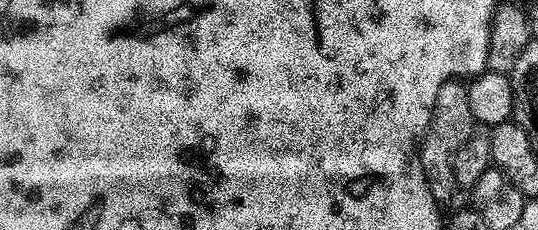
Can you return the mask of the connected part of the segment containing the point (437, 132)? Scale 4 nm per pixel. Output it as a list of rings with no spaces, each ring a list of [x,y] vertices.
[[[457,80],[445,81],[439,88],[439,94],[435,96],[435,104],[429,112],[429,123],[421,137],[421,167],[423,176],[431,188],[431,192],[437,197],[438,203],[452,196],[453,190],[458,189],[457,181],[453,175],[453,157],[475,132],[475,123],[471,116],[471,100],[469,99],[468,85]]]

